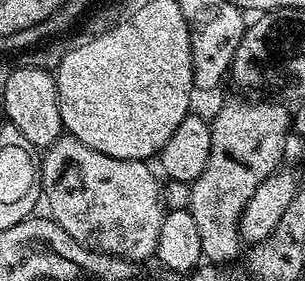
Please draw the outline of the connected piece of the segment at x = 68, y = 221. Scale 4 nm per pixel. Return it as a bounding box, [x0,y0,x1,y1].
[39,135,165,263]

